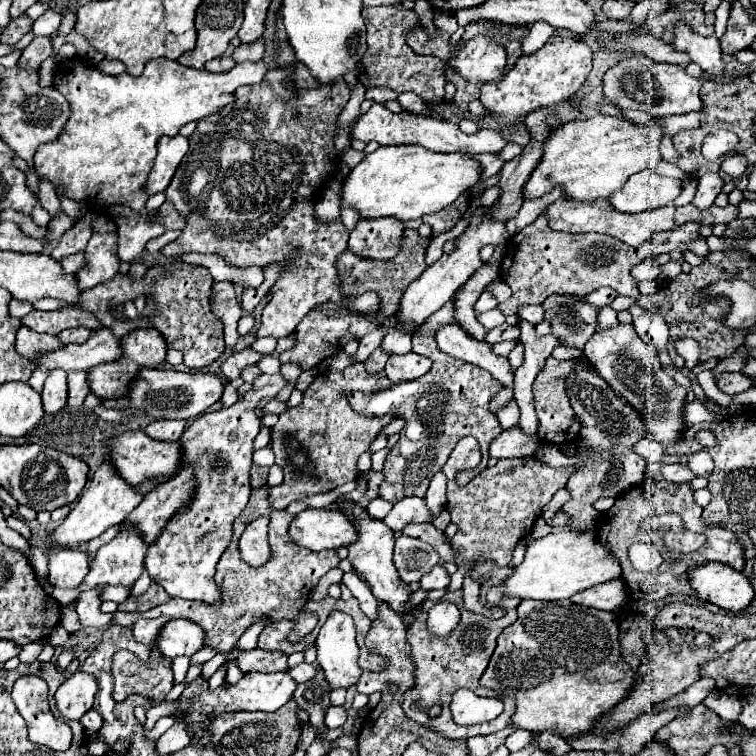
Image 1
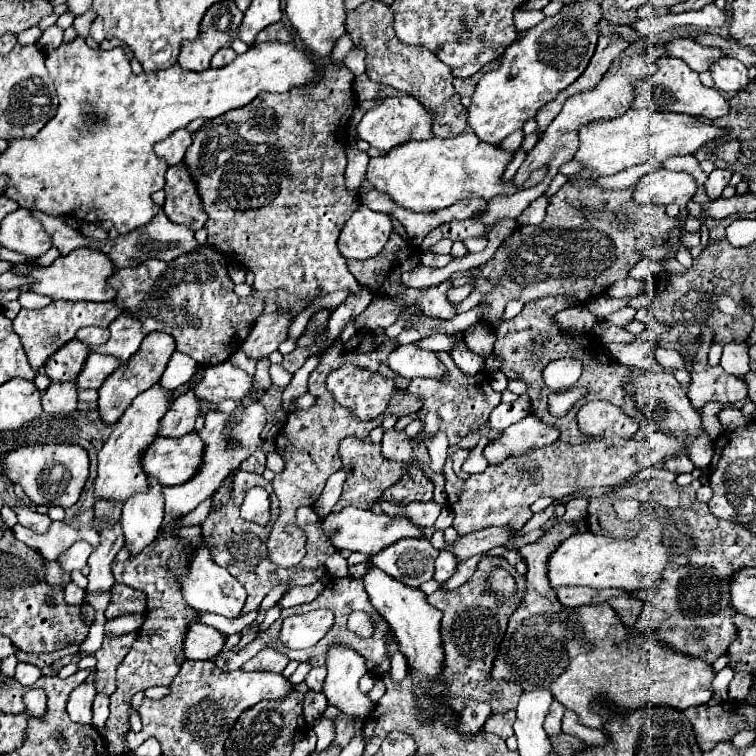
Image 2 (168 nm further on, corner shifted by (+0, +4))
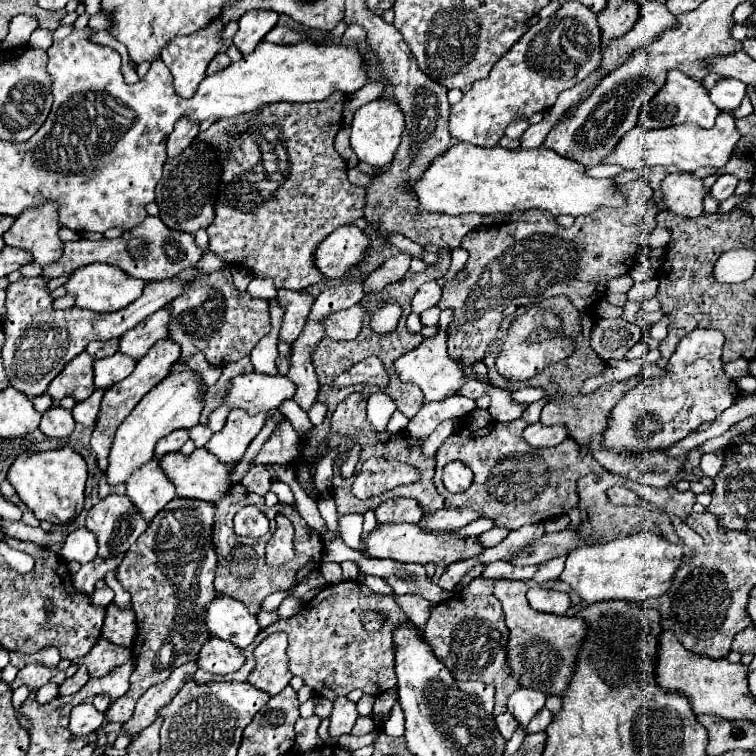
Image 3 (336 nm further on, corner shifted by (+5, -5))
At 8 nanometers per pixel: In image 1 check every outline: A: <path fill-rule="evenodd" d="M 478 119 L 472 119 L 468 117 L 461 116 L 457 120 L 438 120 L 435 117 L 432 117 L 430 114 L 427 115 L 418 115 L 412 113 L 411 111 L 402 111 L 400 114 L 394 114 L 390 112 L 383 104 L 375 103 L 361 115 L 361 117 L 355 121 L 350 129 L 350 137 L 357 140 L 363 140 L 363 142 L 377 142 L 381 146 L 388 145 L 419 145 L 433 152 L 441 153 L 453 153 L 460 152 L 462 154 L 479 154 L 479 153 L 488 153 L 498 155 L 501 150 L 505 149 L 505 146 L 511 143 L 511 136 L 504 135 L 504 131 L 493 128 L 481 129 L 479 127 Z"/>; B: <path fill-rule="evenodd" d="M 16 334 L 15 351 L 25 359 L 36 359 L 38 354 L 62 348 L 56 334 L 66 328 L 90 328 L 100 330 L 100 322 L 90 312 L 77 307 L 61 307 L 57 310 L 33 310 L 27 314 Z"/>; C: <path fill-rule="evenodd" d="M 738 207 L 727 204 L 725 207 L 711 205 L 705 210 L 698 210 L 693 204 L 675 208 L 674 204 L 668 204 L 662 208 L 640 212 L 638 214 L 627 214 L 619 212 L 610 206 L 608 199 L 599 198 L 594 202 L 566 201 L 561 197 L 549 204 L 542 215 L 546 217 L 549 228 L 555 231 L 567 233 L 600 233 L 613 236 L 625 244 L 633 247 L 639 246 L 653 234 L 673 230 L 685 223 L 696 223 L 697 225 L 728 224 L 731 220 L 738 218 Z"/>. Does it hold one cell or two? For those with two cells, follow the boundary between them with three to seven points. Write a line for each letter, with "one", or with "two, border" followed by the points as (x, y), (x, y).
A: two, border (456, 120), (458, 126), (464, 132), (476, 132), (481, 129)
B: two, border (22, 325), (27, 325), (39, 332), (55, 335)
C: one

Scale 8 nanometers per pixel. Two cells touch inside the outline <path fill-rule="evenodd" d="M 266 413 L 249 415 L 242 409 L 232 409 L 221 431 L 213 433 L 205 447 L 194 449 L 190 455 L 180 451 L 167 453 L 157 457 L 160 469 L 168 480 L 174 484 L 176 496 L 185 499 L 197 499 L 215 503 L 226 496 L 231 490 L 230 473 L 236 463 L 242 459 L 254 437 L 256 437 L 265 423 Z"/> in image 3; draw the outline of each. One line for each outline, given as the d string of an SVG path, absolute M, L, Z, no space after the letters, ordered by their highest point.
M232 409L221 431L213 433L205 449L222 463L235 466L244 456L251 441L267 423L266 415L266 413L249 415L242 409Z
M205 447L194 449L190 455L184 455L180 451L167 453L157 457L157 461L164 475L174 484L176 496L180 498L215 503L218 499L226 496L231 490L230 473L234 466L222 463Z

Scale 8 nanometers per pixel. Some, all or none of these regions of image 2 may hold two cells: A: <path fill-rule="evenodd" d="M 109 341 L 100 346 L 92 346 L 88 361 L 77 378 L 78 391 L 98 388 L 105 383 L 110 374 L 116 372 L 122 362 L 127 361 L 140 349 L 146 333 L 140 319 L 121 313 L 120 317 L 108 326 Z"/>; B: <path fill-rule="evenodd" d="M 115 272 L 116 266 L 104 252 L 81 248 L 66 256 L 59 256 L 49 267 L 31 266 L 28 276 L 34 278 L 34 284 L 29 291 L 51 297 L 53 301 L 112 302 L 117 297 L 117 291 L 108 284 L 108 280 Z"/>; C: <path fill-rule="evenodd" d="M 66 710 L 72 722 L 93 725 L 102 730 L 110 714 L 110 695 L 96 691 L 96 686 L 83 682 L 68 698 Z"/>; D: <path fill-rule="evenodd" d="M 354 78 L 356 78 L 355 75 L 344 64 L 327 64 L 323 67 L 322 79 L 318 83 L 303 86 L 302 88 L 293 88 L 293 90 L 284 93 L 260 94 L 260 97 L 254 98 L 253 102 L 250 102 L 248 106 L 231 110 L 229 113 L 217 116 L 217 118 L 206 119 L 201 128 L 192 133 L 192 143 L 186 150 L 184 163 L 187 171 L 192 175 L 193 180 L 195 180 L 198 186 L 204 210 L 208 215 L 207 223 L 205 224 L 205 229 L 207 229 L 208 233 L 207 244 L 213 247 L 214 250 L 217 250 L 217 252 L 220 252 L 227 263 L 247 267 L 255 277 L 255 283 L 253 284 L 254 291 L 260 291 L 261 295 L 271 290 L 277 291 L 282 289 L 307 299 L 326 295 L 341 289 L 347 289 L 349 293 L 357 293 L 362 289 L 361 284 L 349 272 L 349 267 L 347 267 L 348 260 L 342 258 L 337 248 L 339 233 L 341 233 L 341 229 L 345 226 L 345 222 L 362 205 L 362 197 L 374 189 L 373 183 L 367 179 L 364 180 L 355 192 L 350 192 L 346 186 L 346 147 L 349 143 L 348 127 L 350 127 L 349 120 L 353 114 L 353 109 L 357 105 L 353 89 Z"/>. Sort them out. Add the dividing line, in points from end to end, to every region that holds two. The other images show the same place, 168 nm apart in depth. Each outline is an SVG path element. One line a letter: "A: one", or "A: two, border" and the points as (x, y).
A: two, border (91, 351), (114, 355), (122, 361)
B: one
C: two, border (96, 691), (91, 707), (92, 724)
D: one

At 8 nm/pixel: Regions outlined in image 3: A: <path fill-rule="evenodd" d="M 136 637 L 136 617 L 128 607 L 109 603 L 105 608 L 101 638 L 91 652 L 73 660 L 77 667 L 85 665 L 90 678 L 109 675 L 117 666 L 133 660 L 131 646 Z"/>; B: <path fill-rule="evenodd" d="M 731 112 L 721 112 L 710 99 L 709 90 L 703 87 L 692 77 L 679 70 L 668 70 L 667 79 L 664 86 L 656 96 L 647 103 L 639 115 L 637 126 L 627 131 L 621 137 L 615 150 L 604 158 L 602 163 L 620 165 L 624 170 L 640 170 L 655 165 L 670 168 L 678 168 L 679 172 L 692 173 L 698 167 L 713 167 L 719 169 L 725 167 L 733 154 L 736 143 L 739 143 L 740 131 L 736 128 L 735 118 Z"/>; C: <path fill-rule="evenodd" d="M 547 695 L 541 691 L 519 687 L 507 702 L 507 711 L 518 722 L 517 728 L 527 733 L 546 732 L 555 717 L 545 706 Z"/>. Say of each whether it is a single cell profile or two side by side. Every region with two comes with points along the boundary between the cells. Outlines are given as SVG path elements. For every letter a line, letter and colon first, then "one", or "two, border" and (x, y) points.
A: two, border (101, 638), (106, 638), (115, 644), (130, 647)
B: two, border (720, 111), (710, 128), (693, 122), (659, 128), (637, 125)
C: two, border (545, 706), (529, 721), (526, 728), (527, 731)

